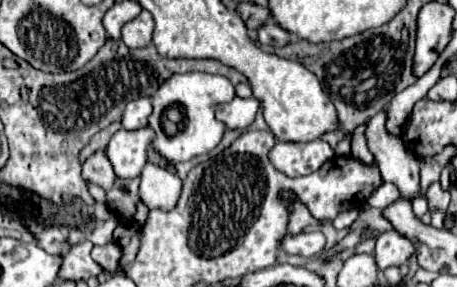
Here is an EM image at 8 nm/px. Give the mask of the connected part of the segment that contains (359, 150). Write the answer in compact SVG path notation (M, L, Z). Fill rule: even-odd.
M365 124L359 126L355 132L353 132L353 142L351 142L351 154L355 160L361 160L363 164L371 164L373 162L373 154L369 152L367 144L365 144Z

